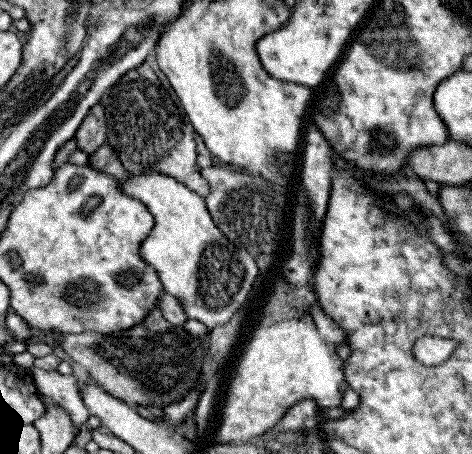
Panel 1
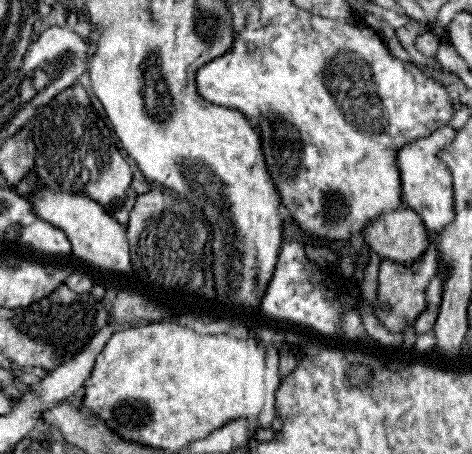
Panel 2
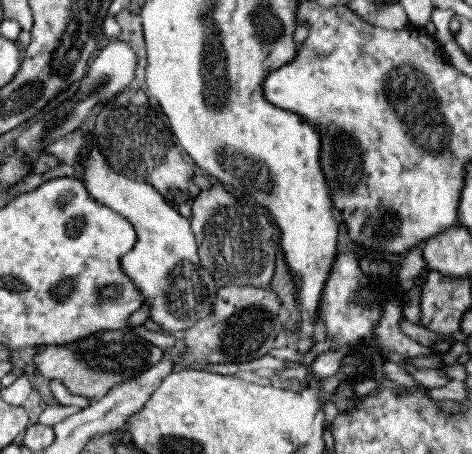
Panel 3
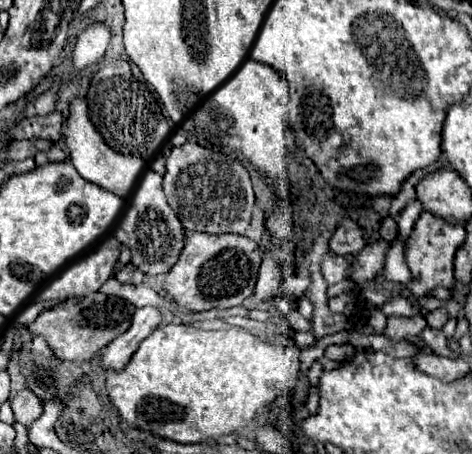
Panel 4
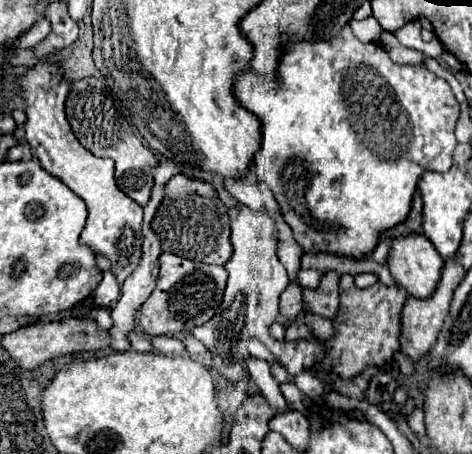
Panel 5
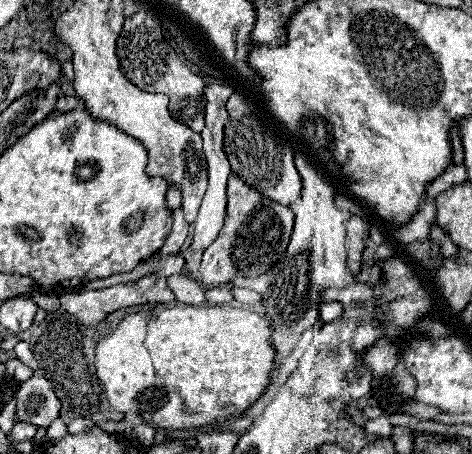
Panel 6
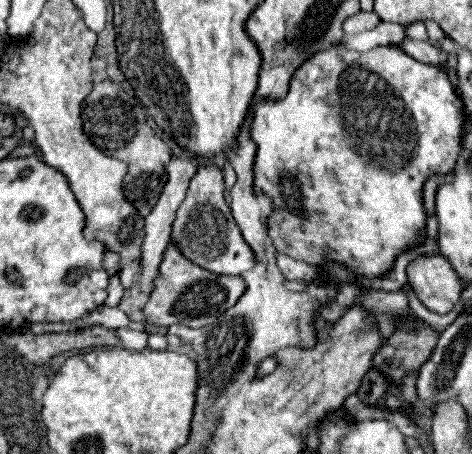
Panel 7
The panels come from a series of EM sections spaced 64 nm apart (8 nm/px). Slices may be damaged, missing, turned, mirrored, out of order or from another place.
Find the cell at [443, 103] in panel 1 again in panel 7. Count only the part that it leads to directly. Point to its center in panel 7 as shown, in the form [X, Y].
[471, 244]

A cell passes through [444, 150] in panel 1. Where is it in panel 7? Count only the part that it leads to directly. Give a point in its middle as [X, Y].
[434, 283]

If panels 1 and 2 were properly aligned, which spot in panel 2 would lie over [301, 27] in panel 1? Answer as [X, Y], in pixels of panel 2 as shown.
[238, 52]

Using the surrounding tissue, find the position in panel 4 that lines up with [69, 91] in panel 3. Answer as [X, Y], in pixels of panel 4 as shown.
[51, 68]

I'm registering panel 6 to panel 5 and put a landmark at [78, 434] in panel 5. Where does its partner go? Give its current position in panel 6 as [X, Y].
[138, 389]

